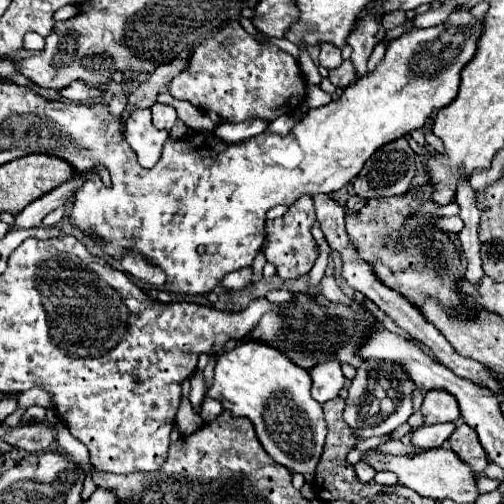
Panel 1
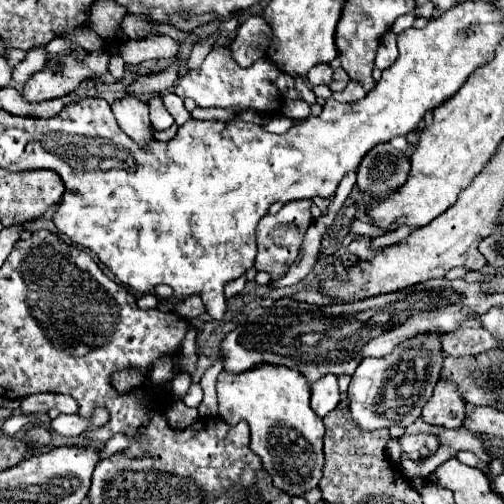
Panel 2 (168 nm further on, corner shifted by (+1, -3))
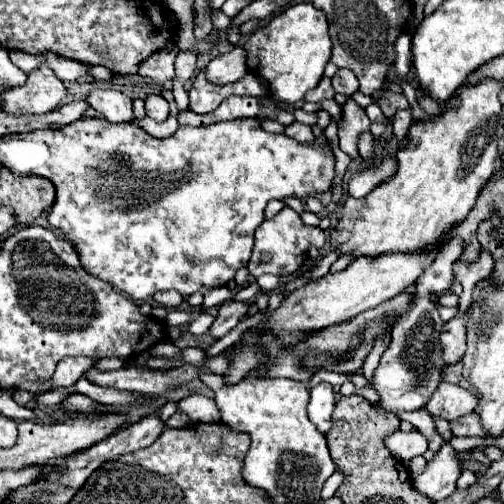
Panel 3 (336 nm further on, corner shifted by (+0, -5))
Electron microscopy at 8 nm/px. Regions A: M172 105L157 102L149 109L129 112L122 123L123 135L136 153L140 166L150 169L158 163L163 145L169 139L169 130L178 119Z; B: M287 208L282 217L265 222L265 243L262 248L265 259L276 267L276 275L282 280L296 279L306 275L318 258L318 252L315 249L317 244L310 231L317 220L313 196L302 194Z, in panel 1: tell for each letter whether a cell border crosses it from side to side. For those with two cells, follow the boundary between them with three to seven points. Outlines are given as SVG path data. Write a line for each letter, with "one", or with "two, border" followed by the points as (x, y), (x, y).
A: two, border (151, 108), (152, 123), (157, 128), (168, 131)
B: one

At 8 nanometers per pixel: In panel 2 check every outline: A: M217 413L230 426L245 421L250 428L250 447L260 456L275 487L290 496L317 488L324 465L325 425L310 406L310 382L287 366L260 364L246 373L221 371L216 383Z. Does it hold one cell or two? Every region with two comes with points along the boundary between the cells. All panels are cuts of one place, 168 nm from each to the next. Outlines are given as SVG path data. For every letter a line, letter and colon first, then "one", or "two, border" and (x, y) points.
A: one

